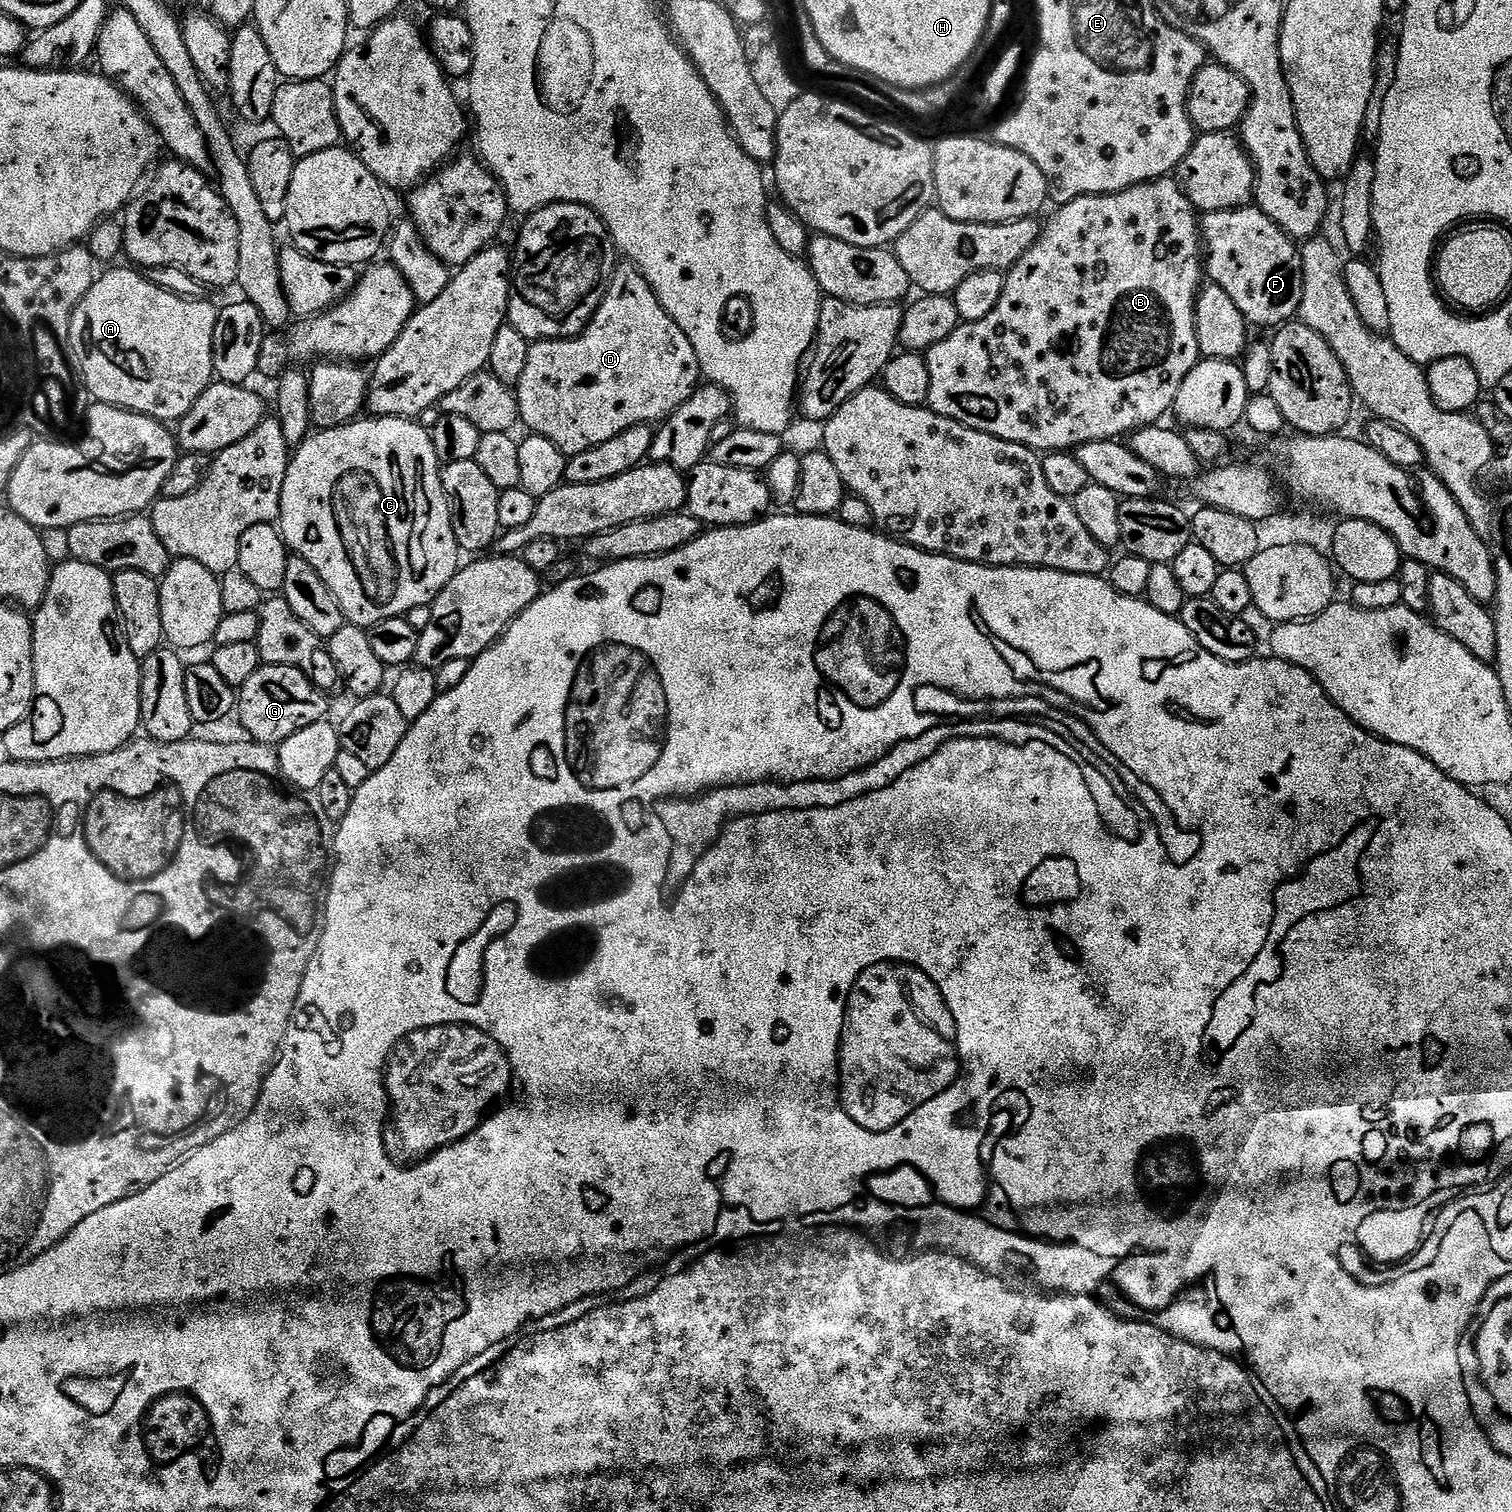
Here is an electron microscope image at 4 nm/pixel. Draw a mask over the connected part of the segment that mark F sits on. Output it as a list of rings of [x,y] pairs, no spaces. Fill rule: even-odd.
[[[1245,206],[1243,208],[1227,208],[1226,210],[1218,210],[1217,212],[1203,213],[1200,216],[1200,231],[1202,233],[1202,248],[1206,253],[1207,279],[1213,284],[1222,286],[1222,290],[1226,290],[1226,294],[1230,294],[1230,298],[1234,298],[1234,306],[1238,306],[1238,310],[1242,310],[1242,314],[1248,319],[1249,325],[1256,327],[1257,324],[1260,328],[1275,330],[1297,319],[1300,303],[1302,302],[1302,258],[1300,257],[1300,248],[1297,241],[1284,233],[1261,208]]]

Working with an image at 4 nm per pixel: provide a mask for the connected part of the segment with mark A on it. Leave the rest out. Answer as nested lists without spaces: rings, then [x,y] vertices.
[[[120,266],[109,267],[109,272],[101,271],[73,310],[66,348],[74,371],[93,401],[161,422],[179,422],[214,380],[212,343],[217,305],[212,305],[208,298],[176,296],[162,290],[135,267],[116,267]]]

